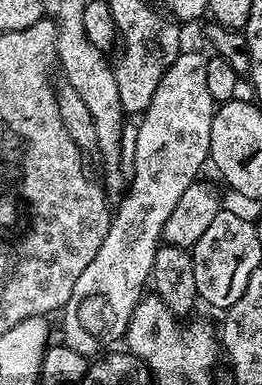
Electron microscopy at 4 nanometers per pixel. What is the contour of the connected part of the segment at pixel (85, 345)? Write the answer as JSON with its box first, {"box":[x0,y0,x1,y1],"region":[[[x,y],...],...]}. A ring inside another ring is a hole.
{"box":[61,51,215,357],"region":[[[182,51],[175,63],[167,67],[163,79],[159,79],[159,87],[155,87],[155,95],[137,125],[135,139],[135,163],[133,176],[127,185],[127,192],[120,198],[115,212],[112,214],[109,230],[103,239],[103,247],[91,263],[79,275],[71,296],[61,310],[63,325],[62,342],[72,350],[88,357],[98,356],[111,343],[122,340],[129,328],[130,317],[134,307],[144,294],[143,287],[150,280],[155,255],[162,244],[162,233],[167,218],[183,199],[183,191],[198,180],[200,171],[210,160],[209,144],[211,143],[211,119],[215,112],[215,102],[211,91],[207,91],[207,63],[209,57],[201,53]]]}

